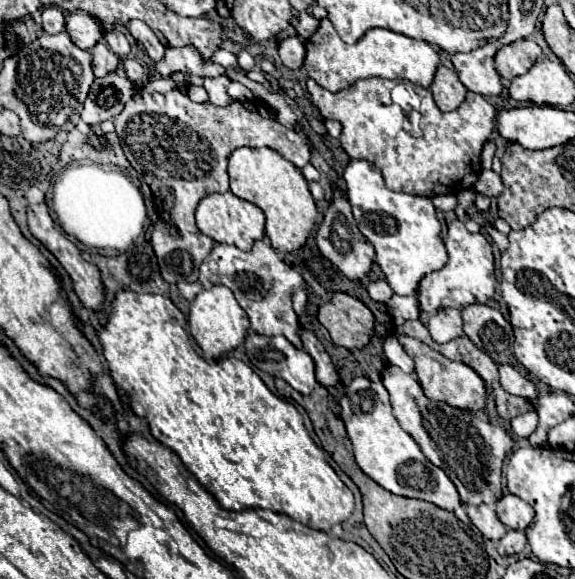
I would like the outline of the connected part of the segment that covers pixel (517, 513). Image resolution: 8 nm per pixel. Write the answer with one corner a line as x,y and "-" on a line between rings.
505,494
495,506
497,506
499,520
513,530
525,530
535,516
533,506
513,494

